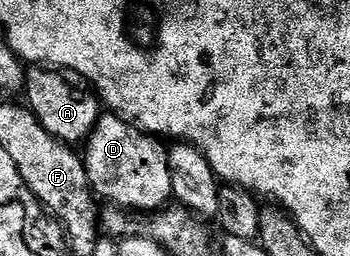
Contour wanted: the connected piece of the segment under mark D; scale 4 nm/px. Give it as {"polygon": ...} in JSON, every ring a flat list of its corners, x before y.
{"polygon":[[102,112,101,118,95,123,88,141,83,145,83,160,87,179,91,183,94,194,98,198,106,197,110,206,126,211,140,211,152,214,154,211,164,209,174,200,171,187,171,167,169,166,169,149,164,140,158,139,144,129,134,127,124,117,115,113]]}

